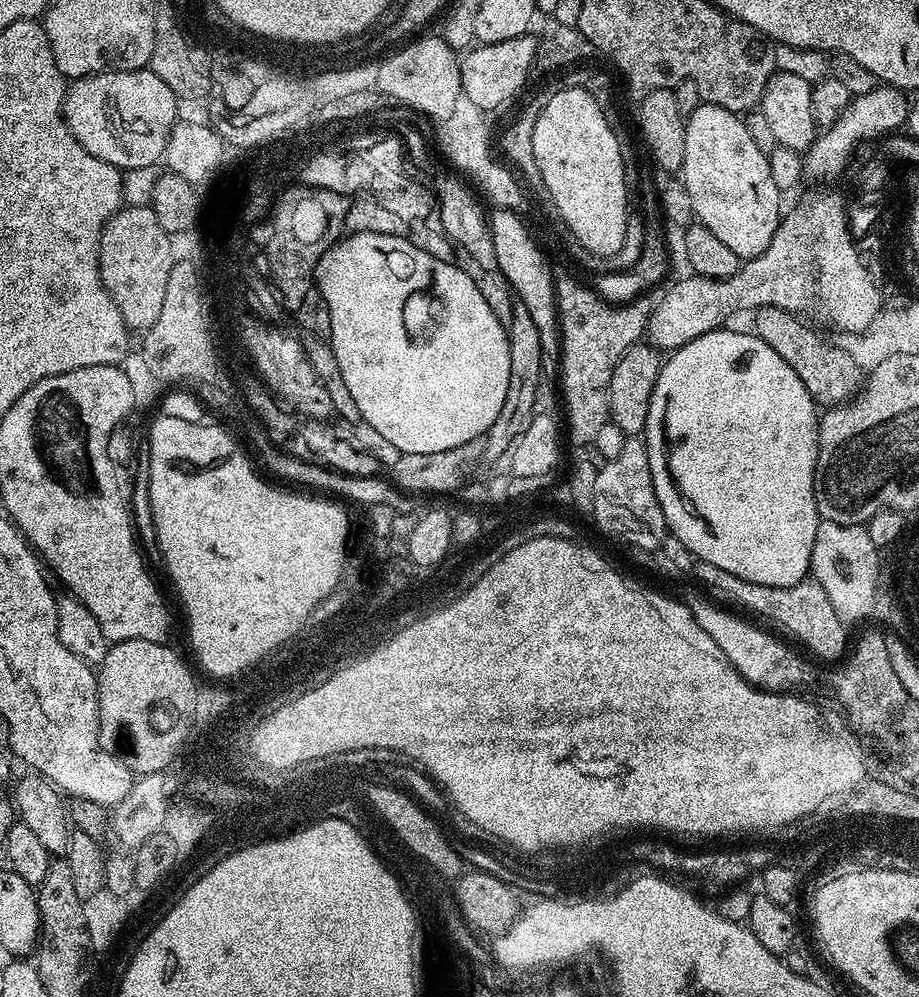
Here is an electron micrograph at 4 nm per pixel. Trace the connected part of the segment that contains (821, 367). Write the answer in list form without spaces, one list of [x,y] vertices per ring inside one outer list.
[[[774,306],[757,308],[755,316],[754,335],[762,342],[766,342],[766,346],[770,346],[770,350],[774,350],[774,354],[778,354],[778,358],[782,358],[782,362],[786,362],[794,370],[794,374],[798,374],[798,378],[802,378],[806,390],[817,405],[842,404],[853,399],[861,391],[866,380],[866,372],[852,357],[847,347],[835,348],[834,345],[827,344],[814,329],[807,328],[800,321],[803,319],[797,313],[788,312],[784,308]]]

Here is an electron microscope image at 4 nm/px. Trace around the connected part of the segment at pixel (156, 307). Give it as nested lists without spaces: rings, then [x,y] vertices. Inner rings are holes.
[[[148,206],[121,207],[106,221],[100,232],[100,280],[118,306],[124,324],[133,333],[147,332],[154,322],[158,322],[158,314],[162,314],[166,282],[170,282],[170,270],[174,263],[171,240],[170,233],[162,230],[156,213]]]

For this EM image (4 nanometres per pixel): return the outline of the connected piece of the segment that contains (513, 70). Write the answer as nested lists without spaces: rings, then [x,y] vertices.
[[[532,34],[518,38],[506,38],[506,42],[480,44],[460,60],[460,91],[463,99],[484,112],[500,108],[511,96],[520,92],[520,87],[528,80],[537,63],[538,40]]]

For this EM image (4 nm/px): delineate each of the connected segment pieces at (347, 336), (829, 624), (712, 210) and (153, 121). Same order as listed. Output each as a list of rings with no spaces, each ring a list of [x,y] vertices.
[[[352,232],[348,237],[350,237],[349,240],[341,239],[339,242],[333,244],[331,248],[327,248],[327,250],[324,251],[316,266],[314,280],[318,285],[323,305],[329,312],[330,330],[332,331],[330,339],[332,350],[338,360],[338,366],[341,367],[342,377],[351,391],[351,397],[354,398],[355,405],[360,411],[361,421],[369,424],[375,430],[378,430],[378,433],[382,434],[382,438],[384,438],[387,442],[392,442],[402,454],[405,452],[409,452],[410,454],[432,454],[434,451],[450,450],[451,447],[462,446],[466,440],[477,439],[478,430],[480,428],[488,429],[488,427],[492,425],[493,419],[498,418],[499,411],[502,410],[502,404],[506,399],[507,387],[510,383],[511,354],[510,346],[508,345],[509,329],[506,327],[506,324],[495,316],[493,310],[490,310],[490,305],[486,302],[486,298],[482,298],[481,291],[478,290],[474,282],[472,282],[470,278],[462,272],[462,270],[456,267],[455,263],[434,258],[430,254],[426,254],[426,250],[418,250],[418,246],[414,246],[411,240],[403,236],[384,236],[382,233]]]
[[[703,562],[695,565],[694,576],[702,583],[717,588],[722,595],[737,600],[745,608],[745,613],[753,612],[754,615],[777,624],[782,631],[789,632],[797,640],[797,645],[805,644],[813,652],[813,657],[821,656],[824,660],[839,661],[849,647],[849,629],[834,612],[834,606],[830,604],[826,590],[813,578],[802,579],[794,586],[762,586],[758,582],[746,582],[726,570],[718,570],[718,566],[710,566]]]
[[[702,102],[686,117],[682,177],[686,190],[690,190],[697,221],[707,227],[711,234],[723,245],[727,245],[734,254],[740,256],[741,261],[752,260],[762,254],[766,246],[770,246],[778,226],[782,223],[782,193],[778,186],[774,186],[774,178],[770,178],[768,154],[758,150],[745,121],[737,113],[717,104]]]
[[[137,68],[135,72],[95,72],[92,76],[73,79],[64,89],[64,124],[74,134],[83,148],[90,150],[94,158],[127,170],[155,165],[165,155],[167,140],[178,121],[176,115],[177,96],[170,86],[148,68]]]

